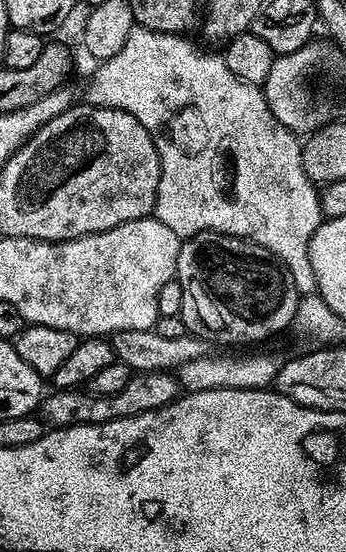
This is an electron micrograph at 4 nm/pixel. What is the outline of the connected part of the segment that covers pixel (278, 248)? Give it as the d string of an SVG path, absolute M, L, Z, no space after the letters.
M135 25L134 30L128 36L128 40L124 40L124 48L120 48L120 52L116 52L116 56L97 63L98 71L90 78L90 87L86 90L85 101L92 106L103 106L104 108L128 112L132 116L136 116L136 120L140 120L140 124L144 124L144 128L148 128L148 132L158 149L160 168L162 169L153 217L158 218L164 224L168 224L168 228L172 228L172 232L176 232L178 238L185 240L191 238L193 234L211 230L212 232L220 232L260 244L260 248L272 252L275 258L288 268L299 295L317 294L316 272L312 272L312 260L308 256L308 248L312 236L322 226L324 215L319 187L311 182L304 172L302 142L299 135L286 128L280 120L276 120L276 116L272 114L272 110L268 106L268 100L265 99L262 86L253 86L251 82L240 80L230 71L226 59L221 53L205 54L204 51L197 50L188 39L189 37L181 34L152 32L148 28Z

